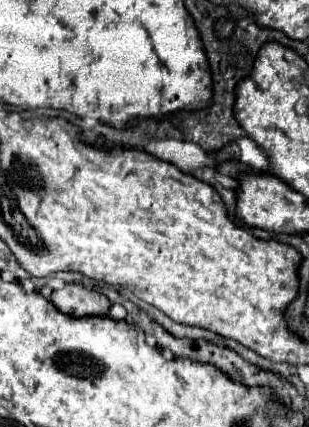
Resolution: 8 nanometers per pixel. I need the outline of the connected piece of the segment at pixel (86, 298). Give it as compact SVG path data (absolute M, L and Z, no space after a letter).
M68 283L62 289L50 295L52 303L66 315L72 317L86 317L86 315L106 315L110 309L110 301L106 295L98 291L84 289L80 285Z

